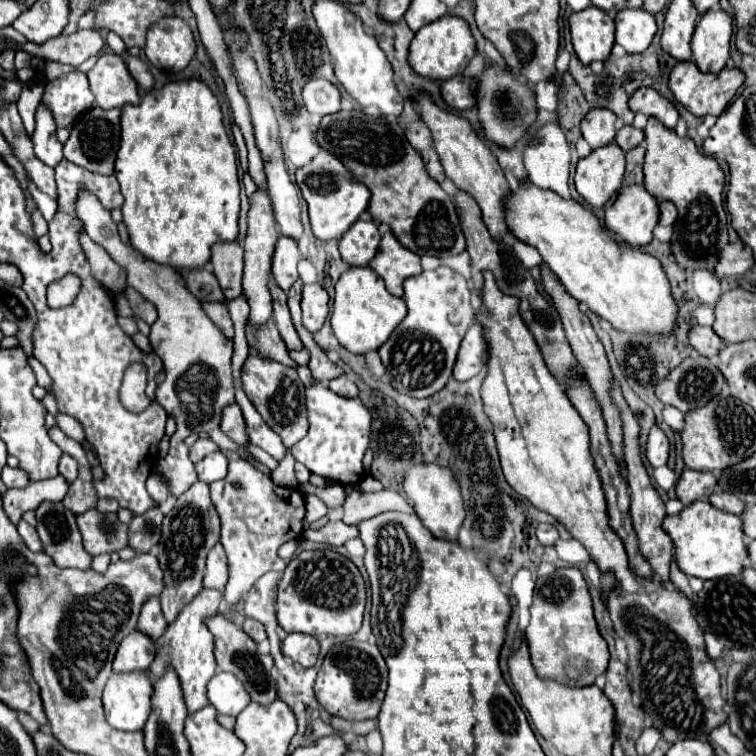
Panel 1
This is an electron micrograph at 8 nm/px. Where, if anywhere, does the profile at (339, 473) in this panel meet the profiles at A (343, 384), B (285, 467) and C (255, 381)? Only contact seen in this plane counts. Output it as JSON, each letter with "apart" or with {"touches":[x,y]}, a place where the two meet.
{"A":{"touches":[340,394]},"B":{"touches":[292,455]},"C":{"touches":[306,419]}}

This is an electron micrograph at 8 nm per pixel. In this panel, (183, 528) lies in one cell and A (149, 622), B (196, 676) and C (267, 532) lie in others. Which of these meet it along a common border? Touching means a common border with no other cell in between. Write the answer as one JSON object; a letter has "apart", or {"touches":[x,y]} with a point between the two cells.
{"A":{"touches":[161,610]},"B":{"touches":[185,606]},"C":{"touches":[216,511]}}

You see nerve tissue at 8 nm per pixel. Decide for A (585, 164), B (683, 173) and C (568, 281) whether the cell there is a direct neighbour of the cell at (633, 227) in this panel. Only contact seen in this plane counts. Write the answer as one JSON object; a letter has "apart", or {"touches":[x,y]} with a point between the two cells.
{"A":{"touches":[612,196]},"B":{"touches":[649,192]},"C":{"touches":[623,240]}}

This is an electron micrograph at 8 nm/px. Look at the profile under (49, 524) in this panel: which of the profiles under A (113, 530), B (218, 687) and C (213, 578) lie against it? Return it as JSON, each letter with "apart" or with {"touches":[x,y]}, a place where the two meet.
{"A":{"touches":[81,537]},"B":"apart","C":"apart"}

